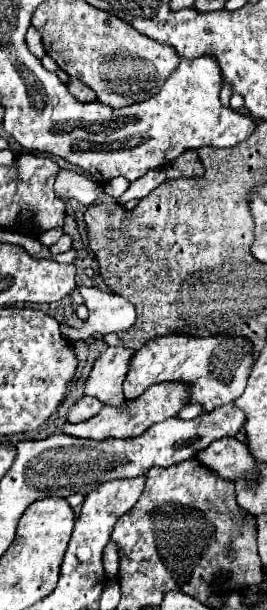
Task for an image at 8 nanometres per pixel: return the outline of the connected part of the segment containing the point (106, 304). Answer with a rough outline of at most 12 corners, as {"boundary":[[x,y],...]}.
{"boundary":[[82,287],[88,321],[60,326],[72,341],[124,331],[134,323],[132,303],[98,287]]}

